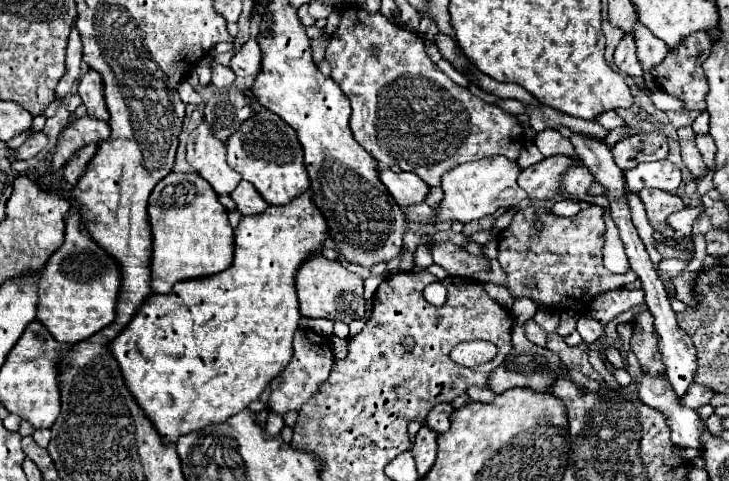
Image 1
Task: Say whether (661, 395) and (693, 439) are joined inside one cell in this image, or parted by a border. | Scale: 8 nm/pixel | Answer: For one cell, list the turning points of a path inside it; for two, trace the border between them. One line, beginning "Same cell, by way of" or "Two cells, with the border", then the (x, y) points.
Same cell, by way of (680, 419)

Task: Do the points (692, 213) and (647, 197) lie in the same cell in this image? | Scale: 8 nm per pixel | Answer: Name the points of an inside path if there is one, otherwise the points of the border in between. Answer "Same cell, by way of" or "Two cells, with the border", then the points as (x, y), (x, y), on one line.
Two cells, with the border (672, 239), (674, 236), (674, 229), (672, 229), (672, 227), (668, 225), (667, 219), (672, 213), (681, 211), (682, 208), (685, 207)

